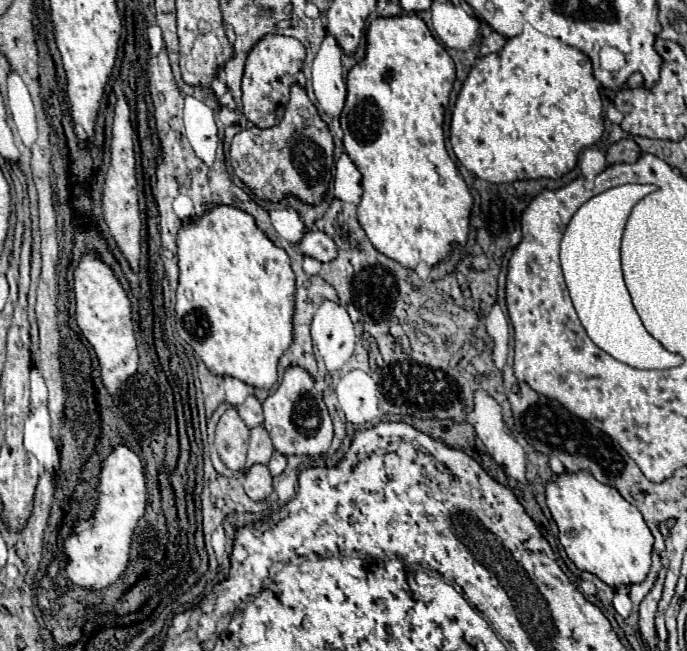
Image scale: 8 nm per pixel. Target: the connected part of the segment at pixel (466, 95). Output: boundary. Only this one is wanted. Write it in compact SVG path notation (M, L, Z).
M526 24L524 32L520 36L510 38L500 52L482 56L474 64L474 68L470 70L470 74L468 74L468 78L466 78L460 94L458 94L454 112L452 112L450 142L452 142L452 150L454 150L456 158L460 160L460 164L466 170L470 170L472 174L476 174L478 178L482 178L486 182L492 182L492 184L514 182L514 180L532 180L532 178L562 178L566 172L570 172L576 166L578 154L584 148L588 148L588 146L592 146L600 140L604 132L604 120L602 98L600 98L600 84L592 76L592 62L588 60L588 56L584 56L578 48L572 48L572 46L568 46L568 44L556 40L556 38L550 38L550 36L538 32L536 28L532 28L530 24Z

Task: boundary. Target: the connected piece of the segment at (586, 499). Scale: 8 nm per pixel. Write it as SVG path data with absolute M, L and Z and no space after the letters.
M586 470L562 472L546 482L546 504L568 558L580 570L592 572L612 588L618 588L618 584L638 584L646 578L654 536L638 508L626 502L614 486L598 482Z

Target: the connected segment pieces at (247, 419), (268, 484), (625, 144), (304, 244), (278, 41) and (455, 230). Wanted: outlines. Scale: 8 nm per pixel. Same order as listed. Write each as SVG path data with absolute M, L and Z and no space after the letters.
M248 396L244 404L238 408L238 416L244 420L244 424L252 430L256 426L262 426L262 404L256 400L256 396Z
M256 464L250 468L244 480L244 490L254 502L262 502L272 494L272 476L266 466Z
M624 138L624 140L618 140L616 144L612 144L606 152L606 158L610 164L616 164L616 162L636 162L640 158L640 148L638 144L632 140L632 138Z
M310 230L300 240L300 250L304 256L312 256L320 262L330 262L336 258L336 244L320 230Z
M264 36L252 48L242 78L242 92L244 92L242 102L244 102L244 116L248 118L248 122L252 122L258 128L272 128L282 120L290 96L290 86L296 84L304 58L306 58L304 44L288 36Z
M402 14L402 16L394 16L394 18L378 18L370 24L368 28L368 48L366 48L366 58L356 64L346 78L346 86L348 86L348 96L346 96L346 106L344 112L340 116L340 124L342 124L342 132L344 132L344 150L350 156L350 160L356 164L356 168L362 174L362 200L358 204L358 222L364 228L368 240L374 244L374 248L378 252L382 252L384 256L396 260L398 264L402 264L408 270L414 270L418 262L426 262L430 268L448 260L452 256L452 248L454 244L464 246L468 240L468 222L470 222L470 212L472 212L472 194L464 182L464 178L460 178L454 160L448 156L446 152L446 144L444 144L444 112L450 100L450 92L456 80L456 68L454 62L450 58L450 54L446 52L446 48L442 44L438 44L438 40L430 34L428 26L424 24L422 18L418 18L416 14Z

